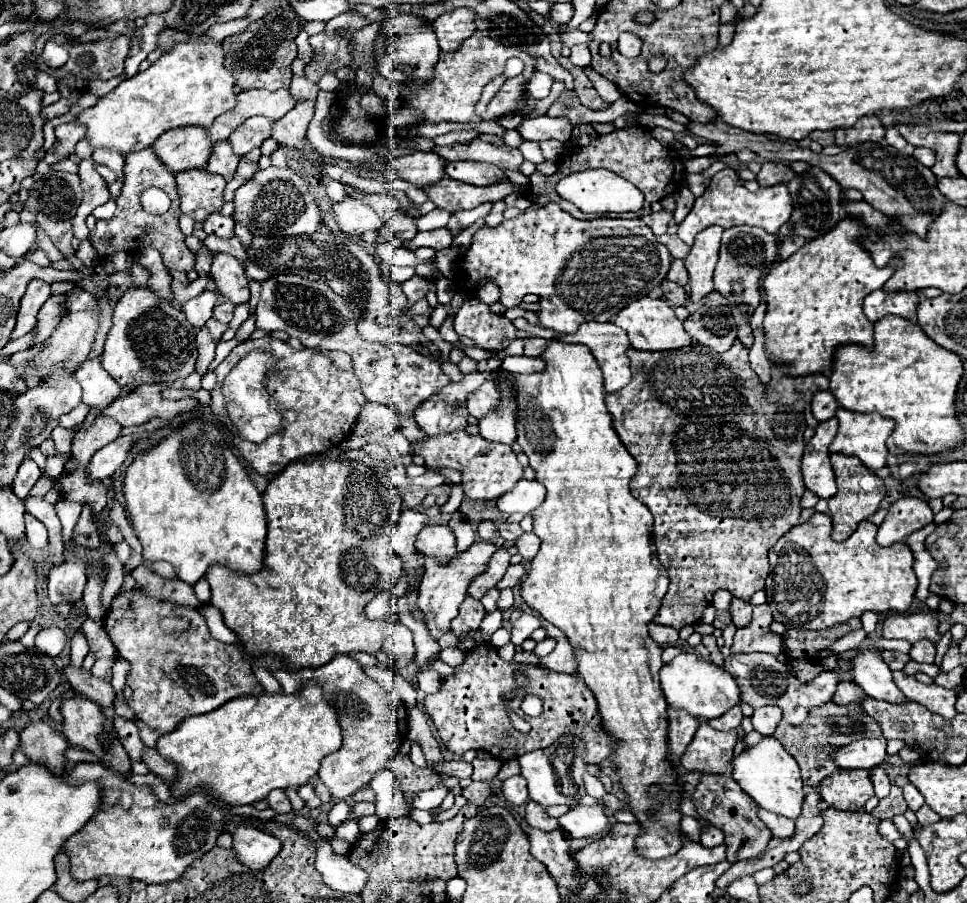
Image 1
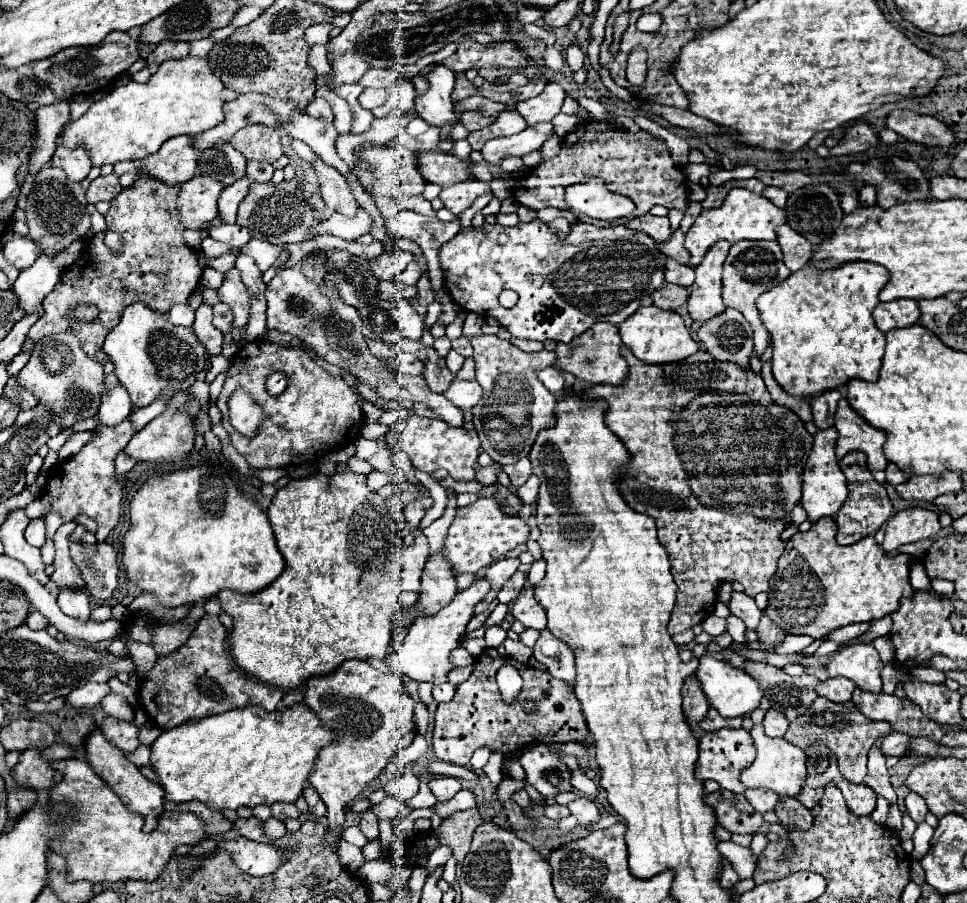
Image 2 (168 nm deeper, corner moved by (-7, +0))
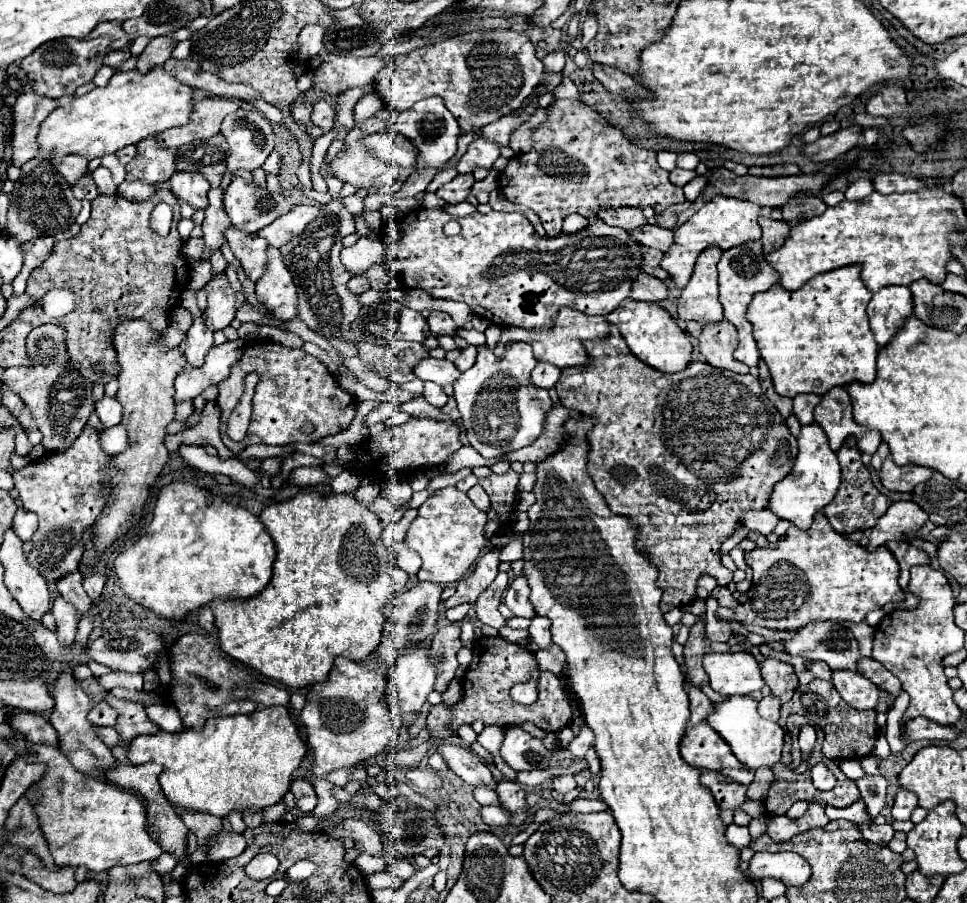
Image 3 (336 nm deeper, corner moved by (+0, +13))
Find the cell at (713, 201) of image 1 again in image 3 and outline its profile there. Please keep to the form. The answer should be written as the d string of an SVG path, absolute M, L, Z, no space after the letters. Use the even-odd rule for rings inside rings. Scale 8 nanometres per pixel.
M717 196L711 202L707 202L699 212L695 212L681 228L675 230L675 240L673 246L665 252L661 260L661 268L673 278L677 288L685 288L693 274L693 266L697 262L697 256L709 248L717 246L721 250L731 250L735 246L755 242L761 238L761 228L757 224L757 216L763 208L747 202L747 200L737 200L737 198L727 198L727 196Z

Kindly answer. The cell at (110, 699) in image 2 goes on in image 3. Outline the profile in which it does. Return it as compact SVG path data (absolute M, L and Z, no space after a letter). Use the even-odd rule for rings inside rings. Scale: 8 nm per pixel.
M105 694L105 700L119 712L115 730L119 732L119 736L125 742L131 742L133 738L137 738L141 734L155 734L155 732L159 732L159 726L149 720L143 704L117 700L111 694Z

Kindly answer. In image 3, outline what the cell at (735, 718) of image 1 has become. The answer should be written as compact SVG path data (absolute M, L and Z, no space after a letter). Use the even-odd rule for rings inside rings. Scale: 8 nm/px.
M693 686L687 690L687 694L689 694L689 710L691 710L689 724L695 726L701 720L705 720L709 712L713 712L713 702L699 688L693 688Z

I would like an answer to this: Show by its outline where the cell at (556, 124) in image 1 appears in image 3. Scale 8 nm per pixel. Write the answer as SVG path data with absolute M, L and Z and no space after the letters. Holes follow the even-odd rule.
M473 140L467 146L467 152L459 158L457 170L459 174L471 174L475 168L487 168L491 170L495 160L499 158L499 144L489 144L487 140Z

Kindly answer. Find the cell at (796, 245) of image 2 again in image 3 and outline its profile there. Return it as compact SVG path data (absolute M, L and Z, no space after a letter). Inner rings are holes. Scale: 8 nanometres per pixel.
M763 214L763 216L759 216L759 226L762 230L761 244L763 244L763 248L767 248L767 252L781 248L781 244L787 240L788 223L777 222L769 214Z

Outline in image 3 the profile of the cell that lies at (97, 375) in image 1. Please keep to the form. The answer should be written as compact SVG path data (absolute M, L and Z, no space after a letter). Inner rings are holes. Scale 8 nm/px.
M105 396L103 400L95 402L95 410L97 410L97 416L105 430L121 422L121 404L115 398Z

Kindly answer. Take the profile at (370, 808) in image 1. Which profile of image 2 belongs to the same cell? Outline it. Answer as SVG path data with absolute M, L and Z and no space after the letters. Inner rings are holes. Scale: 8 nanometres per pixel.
M368 809L362 813L362 819L360 819L360 829L362 833L372 841L372 839L378 839L378 817Z

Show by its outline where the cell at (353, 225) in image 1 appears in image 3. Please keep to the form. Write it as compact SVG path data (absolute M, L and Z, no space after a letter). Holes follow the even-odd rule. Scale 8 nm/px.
M295 206L287 214L279 216L273 224L259 230L257 236L265 238L269 242L269 246L281 248L293 236L299 236L305 230L305 226L309 224L309 220L313 220L313 216L317 216L317 212L319 212L317 206Z

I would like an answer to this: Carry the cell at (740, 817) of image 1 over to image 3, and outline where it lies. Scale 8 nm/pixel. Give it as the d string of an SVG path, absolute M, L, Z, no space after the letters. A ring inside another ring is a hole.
M728 777L726 778L728 779L727 782L717 782L717 784L713 784L707 788L711 790L711 794L717 800L717 804L719 804L721 810L725 810L725 808L737 810L747 800L745 798L747 786L743 786L743 784L739 784L739 782L735 782Z

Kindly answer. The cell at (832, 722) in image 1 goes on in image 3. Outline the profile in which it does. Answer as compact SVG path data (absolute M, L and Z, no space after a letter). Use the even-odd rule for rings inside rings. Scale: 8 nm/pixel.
M811 680L805 686L799 686L793 694L793 698L781 706L781 720L779 724L783 726L789 714L801 714L807 716L813 724L817 724L825 732L825 742L823 742L823 754L827 758L837 758L837 760L847 760L847 758L863 758L869 756L875 748L877 740L877 714L875 710L855 710L837 696L837 690L829 680Z

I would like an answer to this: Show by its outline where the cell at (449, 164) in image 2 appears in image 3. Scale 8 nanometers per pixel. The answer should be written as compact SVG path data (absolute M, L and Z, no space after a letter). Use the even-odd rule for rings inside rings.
M389 132L367 134L363 138L363 144L367 152L387 164L413 168L413 156L417 156L417 152L413 152L413 144L409 144L409 140L401 140L401 136L391 136Z

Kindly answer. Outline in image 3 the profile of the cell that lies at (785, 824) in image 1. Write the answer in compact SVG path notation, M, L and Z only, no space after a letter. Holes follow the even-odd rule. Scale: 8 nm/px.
M705 720L685 730L681 738L681 756L687 764L703 770L741 768L741 762L733 756L729 744L725 744Z

